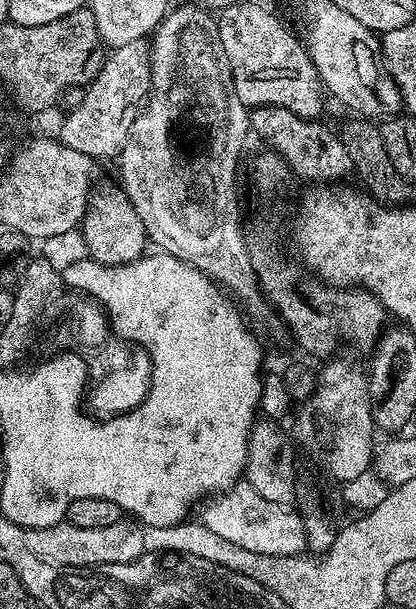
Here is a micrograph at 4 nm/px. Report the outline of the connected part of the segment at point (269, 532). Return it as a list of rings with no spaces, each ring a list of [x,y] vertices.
[[[246,480],[234,483],[231,488],[209,497],[204,511],[198,514],[198,521],[210,532],[217,533],[230,544],[246,548],[250,552],[265,554],[271,558],[285,558],[305,553],[308,541],[304,531],[304,521],[291,505],[274,504],[274,500],[265,500],[258,496]]]

